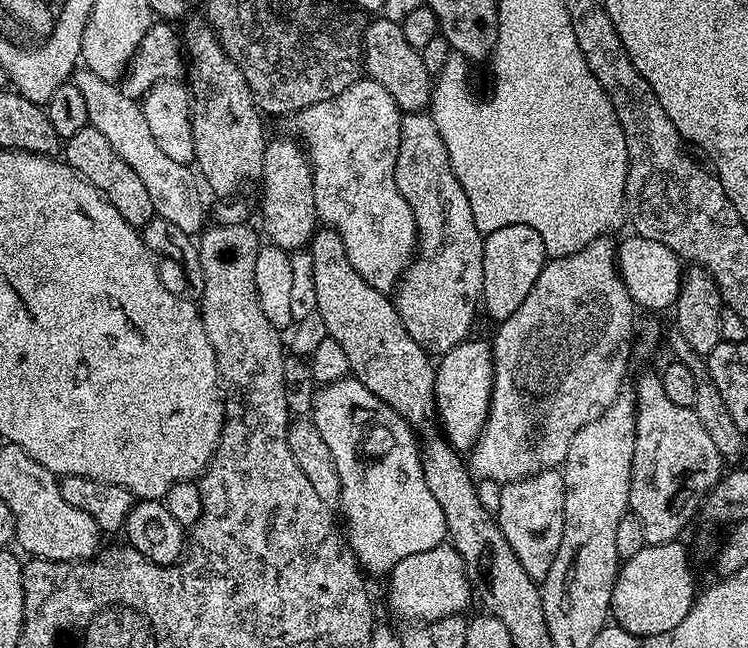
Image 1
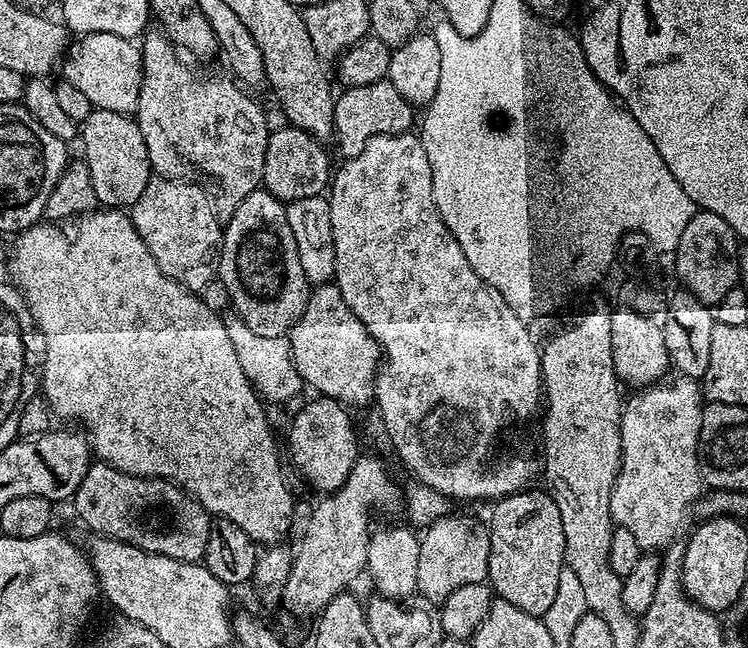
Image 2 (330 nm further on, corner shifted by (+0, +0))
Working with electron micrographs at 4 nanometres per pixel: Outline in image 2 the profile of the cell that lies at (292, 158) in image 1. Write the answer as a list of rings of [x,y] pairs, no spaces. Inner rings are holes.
[[[387,78],[372,84],[345,87],[333,101],[335,106],[336,143],[341,157],[357,157],[370,138],[411,129],[413,105],[410,105]]]

